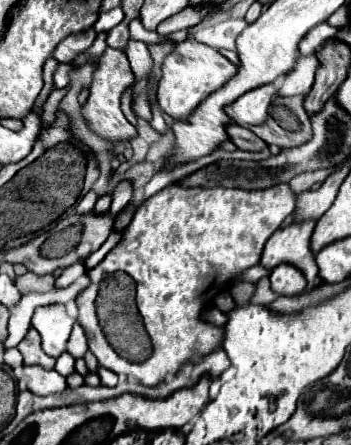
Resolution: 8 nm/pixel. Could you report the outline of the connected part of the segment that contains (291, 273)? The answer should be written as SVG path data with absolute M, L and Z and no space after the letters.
M280 264L270 274L272 290L280 296L298 296L306 288L306 278L300 270L294 270L294 266Z

